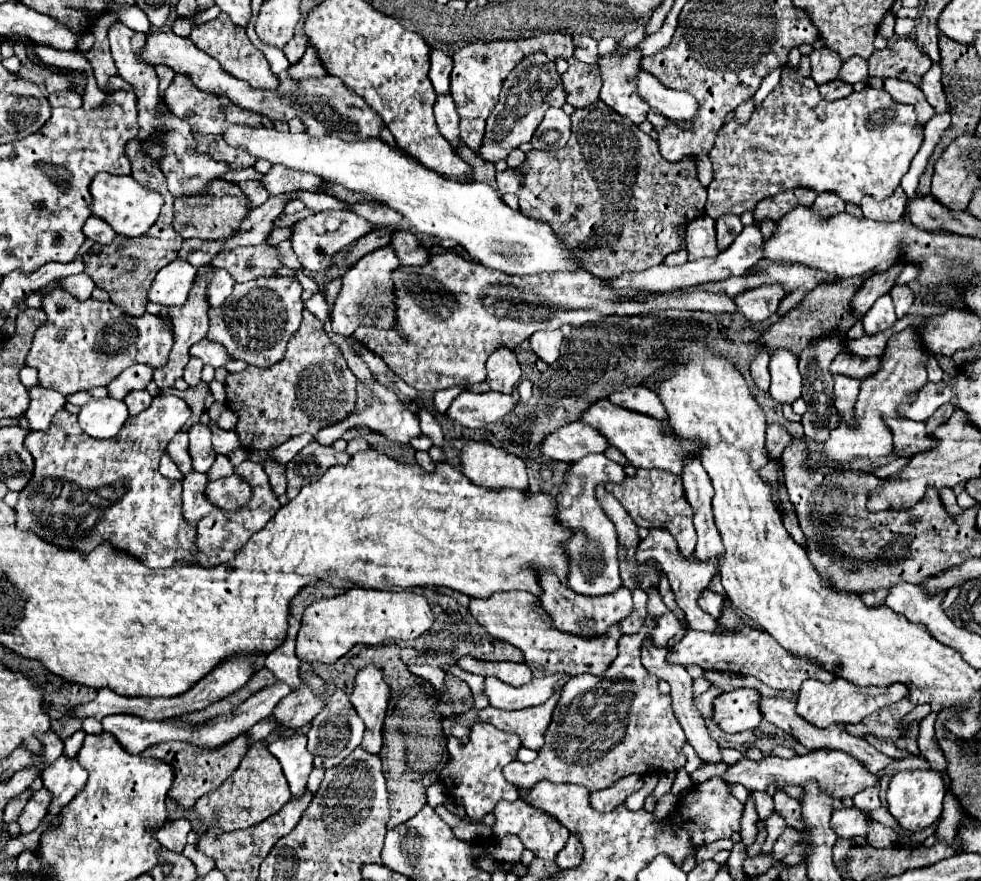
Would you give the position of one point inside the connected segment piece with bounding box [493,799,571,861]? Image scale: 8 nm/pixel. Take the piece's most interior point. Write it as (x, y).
(544, 835)

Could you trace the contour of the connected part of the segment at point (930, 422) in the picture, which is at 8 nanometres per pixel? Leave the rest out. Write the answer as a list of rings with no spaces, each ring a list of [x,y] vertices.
[[[945,403],[945,405],[941,405],[929,419],[927,419],[927,433],[933,433],[941,423],[945,423],[951,415],[953,415],[953,405],[951,403]]]

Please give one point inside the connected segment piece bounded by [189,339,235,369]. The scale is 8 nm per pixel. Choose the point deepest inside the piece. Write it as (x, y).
(211, 353)

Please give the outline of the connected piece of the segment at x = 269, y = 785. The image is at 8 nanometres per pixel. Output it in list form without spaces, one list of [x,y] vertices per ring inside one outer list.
[[[257,741],[243,757],[243,763],[235,771],[235,775],[231,775],[231,779],[227,779],[219,789],[203,795],[195,803],[193,811],[205,829],[219,827],[223,831],[235,831],[249,829],[275,815],[287,803],[287,799],[291,799],[291,791],[279,767],[279,761],[269,753],[265,741]]]

